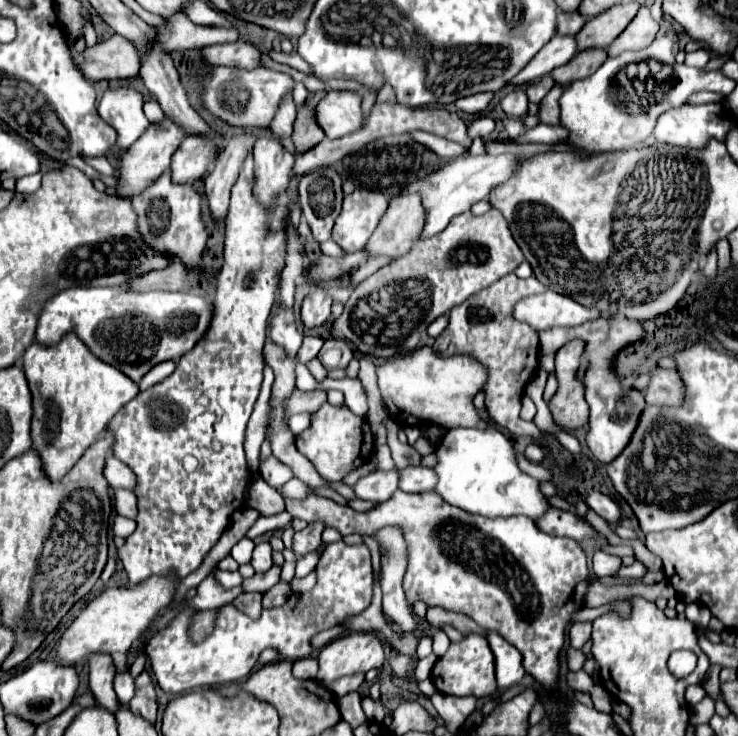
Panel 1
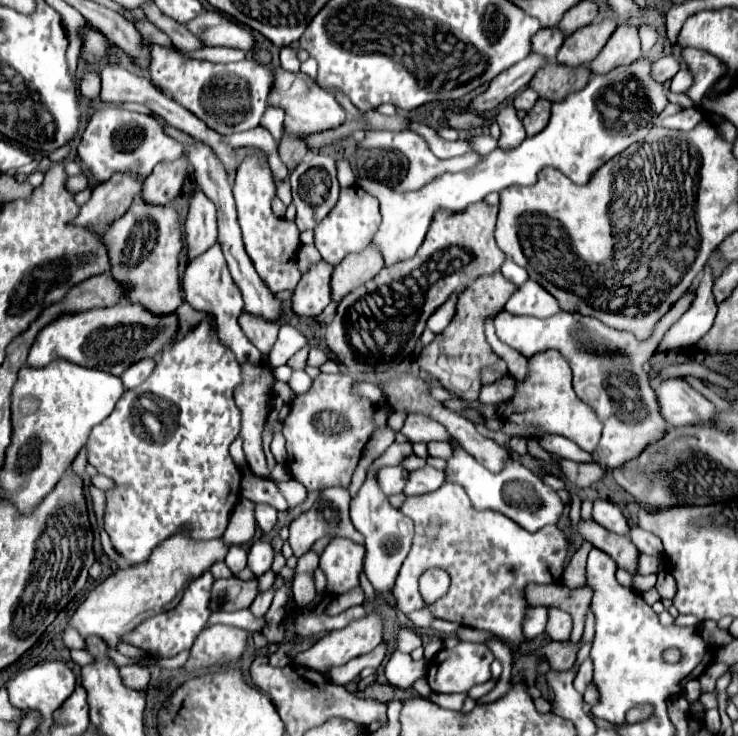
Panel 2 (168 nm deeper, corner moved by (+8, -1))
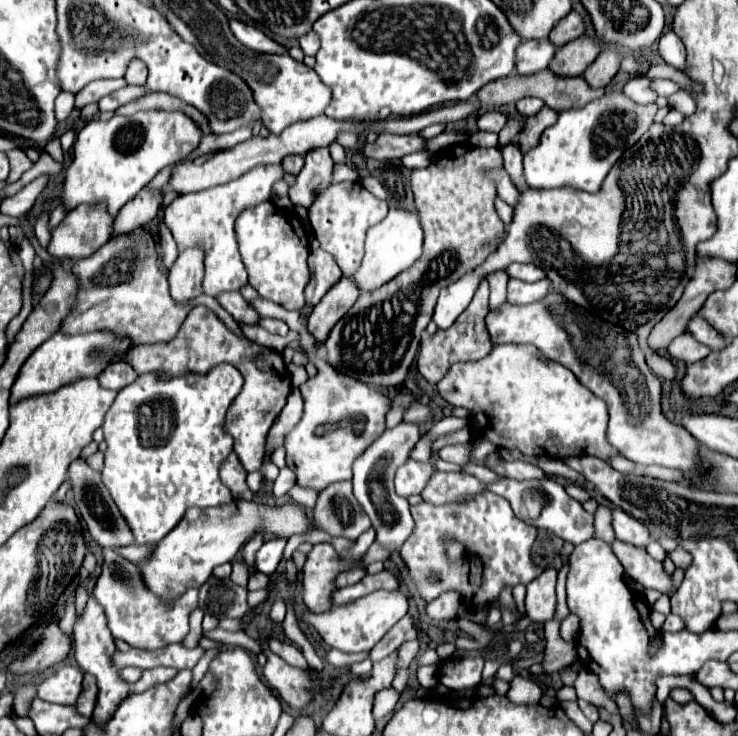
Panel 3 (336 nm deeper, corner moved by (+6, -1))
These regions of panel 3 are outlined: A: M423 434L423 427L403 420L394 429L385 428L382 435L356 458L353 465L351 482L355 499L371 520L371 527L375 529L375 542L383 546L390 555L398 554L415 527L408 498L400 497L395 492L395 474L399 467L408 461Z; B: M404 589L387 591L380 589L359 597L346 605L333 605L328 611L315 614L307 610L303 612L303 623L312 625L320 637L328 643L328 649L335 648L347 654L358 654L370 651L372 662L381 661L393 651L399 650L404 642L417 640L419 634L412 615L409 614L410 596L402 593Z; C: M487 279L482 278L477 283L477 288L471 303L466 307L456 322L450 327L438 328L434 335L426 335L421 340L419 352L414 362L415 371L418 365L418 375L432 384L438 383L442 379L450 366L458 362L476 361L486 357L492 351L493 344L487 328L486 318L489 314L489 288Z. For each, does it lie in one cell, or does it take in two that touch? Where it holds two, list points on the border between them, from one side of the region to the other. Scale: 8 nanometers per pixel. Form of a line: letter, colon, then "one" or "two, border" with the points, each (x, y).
A: one
B: two, border (408, 614), (404, 614), (369, 650)
C: one

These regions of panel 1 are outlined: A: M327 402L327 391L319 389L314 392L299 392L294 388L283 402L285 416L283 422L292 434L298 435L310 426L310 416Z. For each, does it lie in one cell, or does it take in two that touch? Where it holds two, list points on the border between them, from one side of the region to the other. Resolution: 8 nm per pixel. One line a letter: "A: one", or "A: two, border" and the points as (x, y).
A: two, border (311, 414), (308, 412), (295, 413), (288, 420), (288, 427)

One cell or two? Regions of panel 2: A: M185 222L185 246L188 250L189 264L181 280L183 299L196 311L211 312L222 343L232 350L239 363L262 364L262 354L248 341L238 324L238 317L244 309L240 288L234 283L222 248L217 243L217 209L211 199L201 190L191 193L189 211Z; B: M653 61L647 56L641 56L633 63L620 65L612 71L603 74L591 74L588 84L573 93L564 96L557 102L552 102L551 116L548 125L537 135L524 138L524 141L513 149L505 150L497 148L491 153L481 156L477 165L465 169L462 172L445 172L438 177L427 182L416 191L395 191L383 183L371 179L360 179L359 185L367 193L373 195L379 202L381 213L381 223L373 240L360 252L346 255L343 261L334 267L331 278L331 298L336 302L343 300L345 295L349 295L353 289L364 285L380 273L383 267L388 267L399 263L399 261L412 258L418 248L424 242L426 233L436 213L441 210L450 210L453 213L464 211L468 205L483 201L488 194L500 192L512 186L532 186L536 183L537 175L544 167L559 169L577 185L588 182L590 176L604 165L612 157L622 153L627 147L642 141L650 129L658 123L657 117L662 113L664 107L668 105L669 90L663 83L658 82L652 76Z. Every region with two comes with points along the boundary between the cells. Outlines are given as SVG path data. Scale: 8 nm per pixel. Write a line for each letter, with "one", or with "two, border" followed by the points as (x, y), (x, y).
A: two, border (216, 243), (202, 253), (189, 260)
B: two, border (373, 241), (379, 249), (385, 265)

